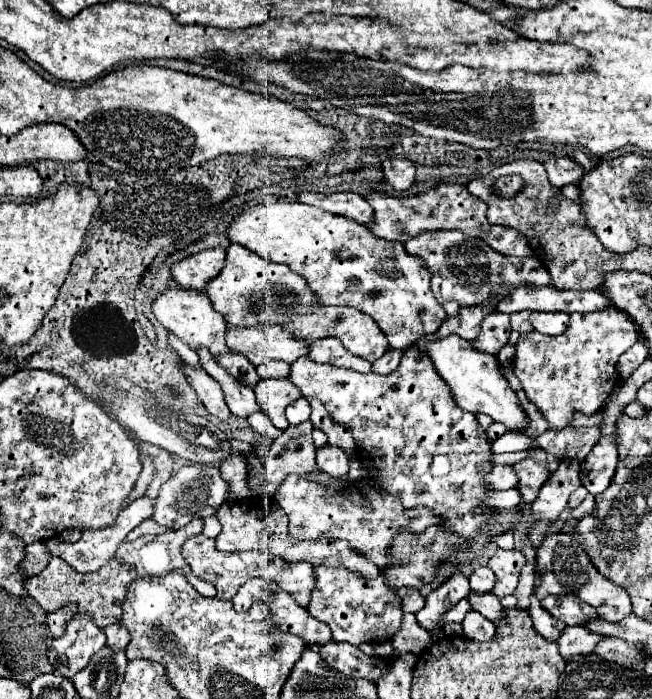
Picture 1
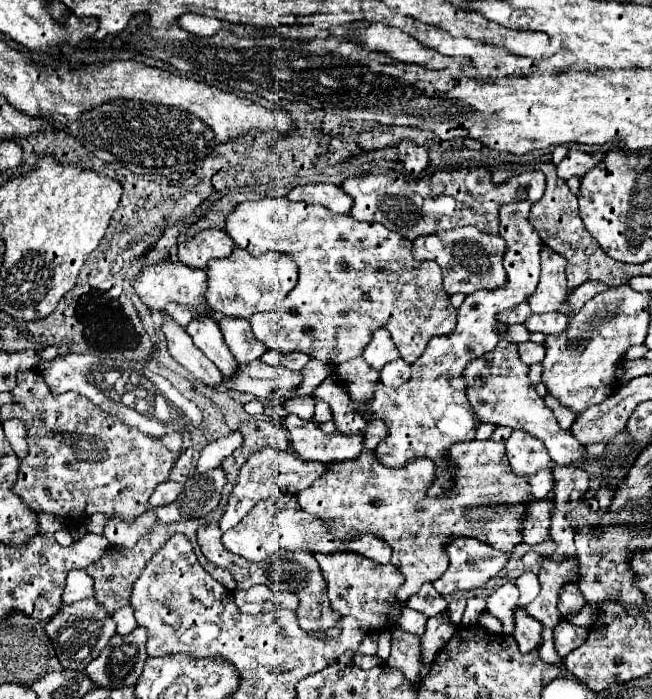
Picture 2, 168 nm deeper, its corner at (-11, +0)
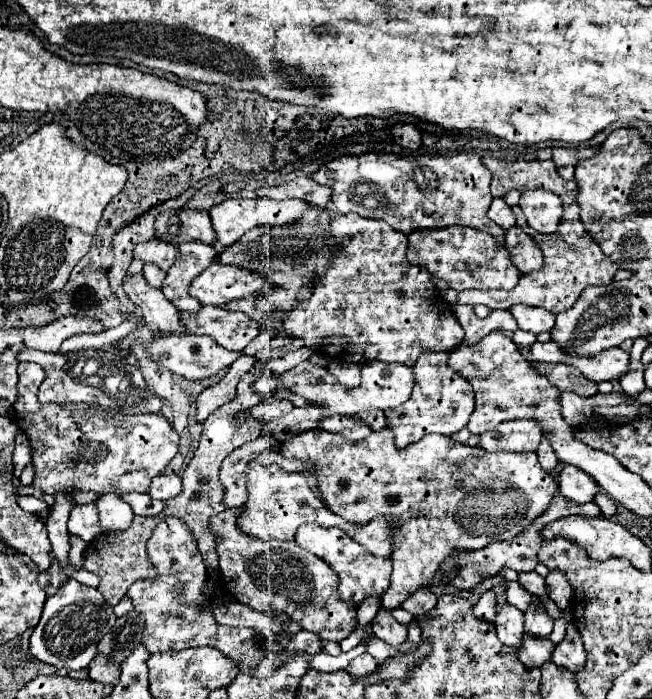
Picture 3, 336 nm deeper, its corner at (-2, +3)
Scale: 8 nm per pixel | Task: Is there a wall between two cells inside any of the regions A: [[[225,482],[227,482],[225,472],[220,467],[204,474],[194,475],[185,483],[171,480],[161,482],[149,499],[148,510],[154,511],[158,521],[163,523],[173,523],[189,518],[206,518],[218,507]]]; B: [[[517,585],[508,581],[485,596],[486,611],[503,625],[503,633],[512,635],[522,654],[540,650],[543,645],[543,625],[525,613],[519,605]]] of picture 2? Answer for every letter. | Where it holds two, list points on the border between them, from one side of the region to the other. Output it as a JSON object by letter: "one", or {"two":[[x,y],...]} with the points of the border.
{"A":{"two":[[184,483],[178,496],[173,501],[164,505],[160,504],[154,510]]},"B":{"two":[[520,608],[514,612],[514,631],[512,634]]}}

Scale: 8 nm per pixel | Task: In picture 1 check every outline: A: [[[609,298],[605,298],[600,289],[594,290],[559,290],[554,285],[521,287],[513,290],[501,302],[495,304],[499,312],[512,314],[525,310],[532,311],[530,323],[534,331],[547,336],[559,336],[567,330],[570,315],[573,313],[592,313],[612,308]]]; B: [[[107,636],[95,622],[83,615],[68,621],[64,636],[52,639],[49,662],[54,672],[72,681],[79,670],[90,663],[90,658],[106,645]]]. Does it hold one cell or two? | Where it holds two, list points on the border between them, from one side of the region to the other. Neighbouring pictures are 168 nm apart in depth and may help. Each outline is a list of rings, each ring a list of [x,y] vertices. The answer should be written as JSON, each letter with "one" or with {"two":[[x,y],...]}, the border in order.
{"A":{"two":[[532,312],[535,310],[558,310],[569,315]]},"B":"one"}

